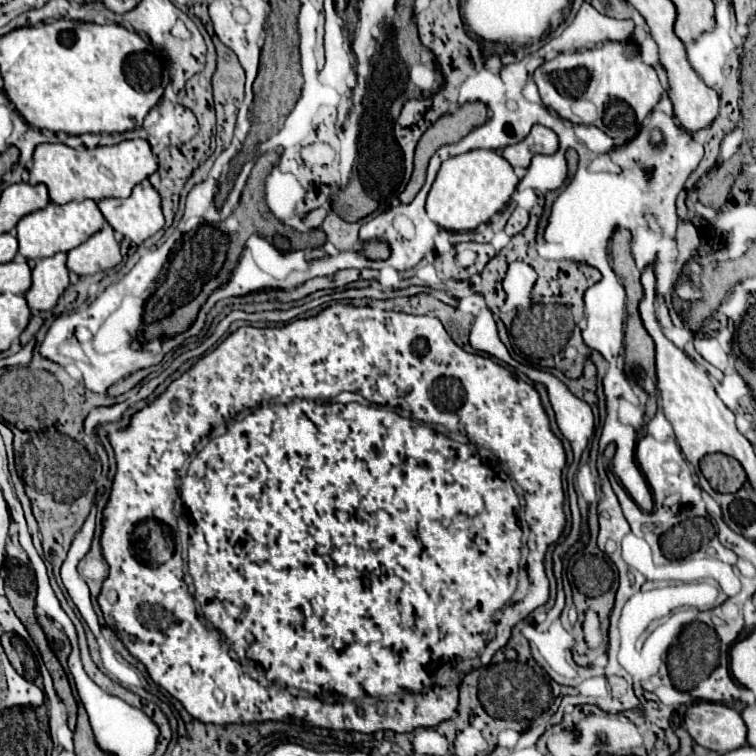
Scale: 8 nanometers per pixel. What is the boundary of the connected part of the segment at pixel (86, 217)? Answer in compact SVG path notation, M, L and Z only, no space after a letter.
M86 199L86 201L72 201L66 205L56 205L48 203L44 209L38 209L30 215L24 215L18 225L18 253L24 255L26 259L44 259L52 257L54 253L68 253L70 249L78 247L84 243L90 235L98 233L104 225L104 215L100 213L96 201Z

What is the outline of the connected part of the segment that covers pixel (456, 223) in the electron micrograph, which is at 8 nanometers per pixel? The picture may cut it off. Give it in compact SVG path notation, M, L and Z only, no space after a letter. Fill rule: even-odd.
M486 149L468 151L464 155L450 157L440 165L436 181L432 183L432 189L426 199L426 213L436 225L440 225L448 231L472 231L480 223L486 223L494 213L504 209L504 205L510 201L510 195L516 189L516 183L518 183L518 177L516 177L512 165L500 153L486 151Z

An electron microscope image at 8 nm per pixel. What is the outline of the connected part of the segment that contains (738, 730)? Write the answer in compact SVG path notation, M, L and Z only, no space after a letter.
M694 703L684 715L684 727L690 737L720 755L746 745L746 725L738 711L722 703Z

